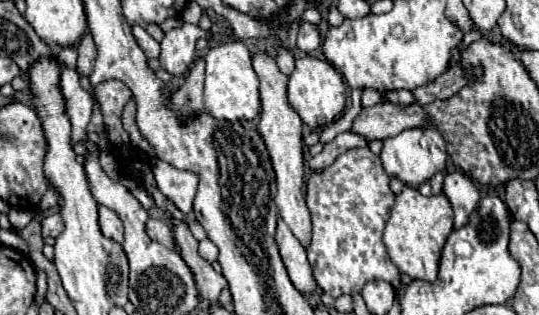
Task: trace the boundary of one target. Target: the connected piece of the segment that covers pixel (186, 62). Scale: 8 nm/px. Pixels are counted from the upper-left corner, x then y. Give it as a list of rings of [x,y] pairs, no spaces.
[[[184,23],[182,27],[178,29],[172,29],[164,35],[164,39],[160,41],[160,65],[162,69],[166,69],[172,77],[184,77],[190,69],[190,65],[194,63],[194,57],[196,57],[196,39],[208,39],[208,41],[214,41],[216,43],[222,43],[222,41],[228,41],[230,37],[228,35],[222,35],[222,33],[212,33],[212,31],[204,31],[196,25],[190,25],[190,23]]]

